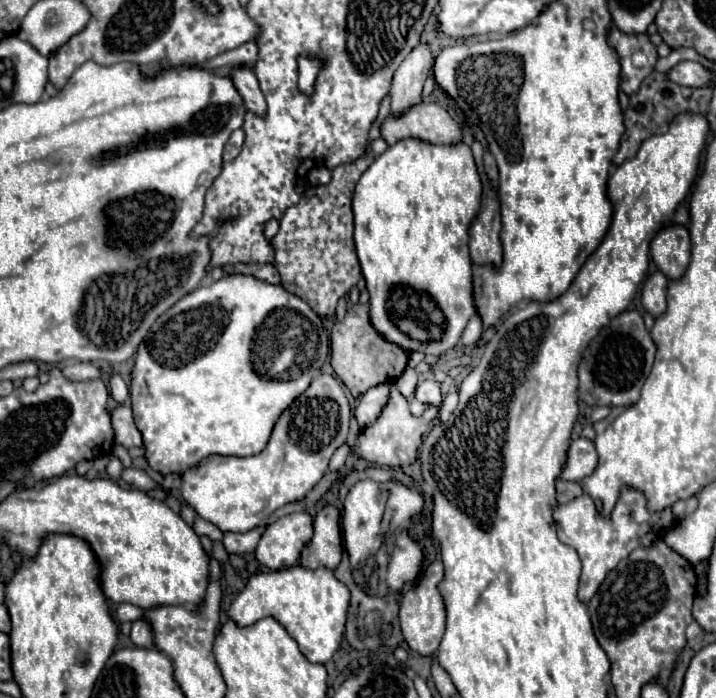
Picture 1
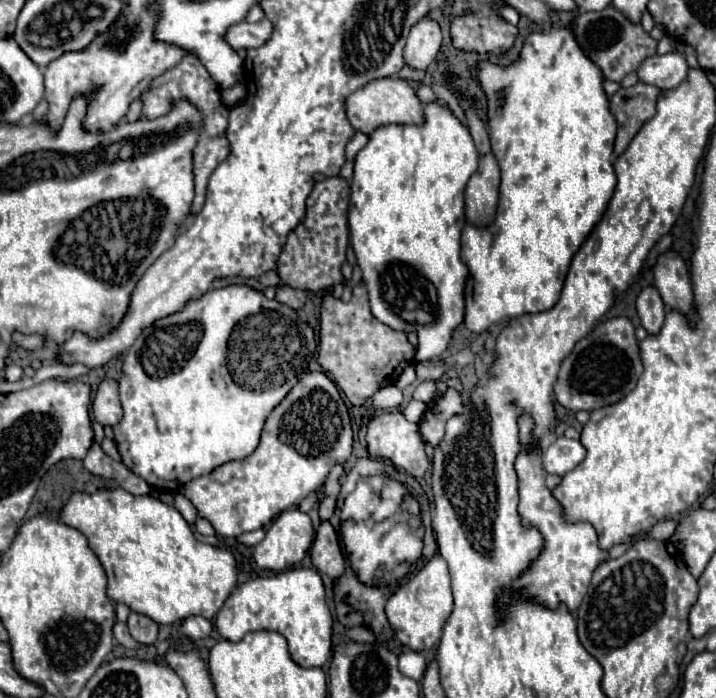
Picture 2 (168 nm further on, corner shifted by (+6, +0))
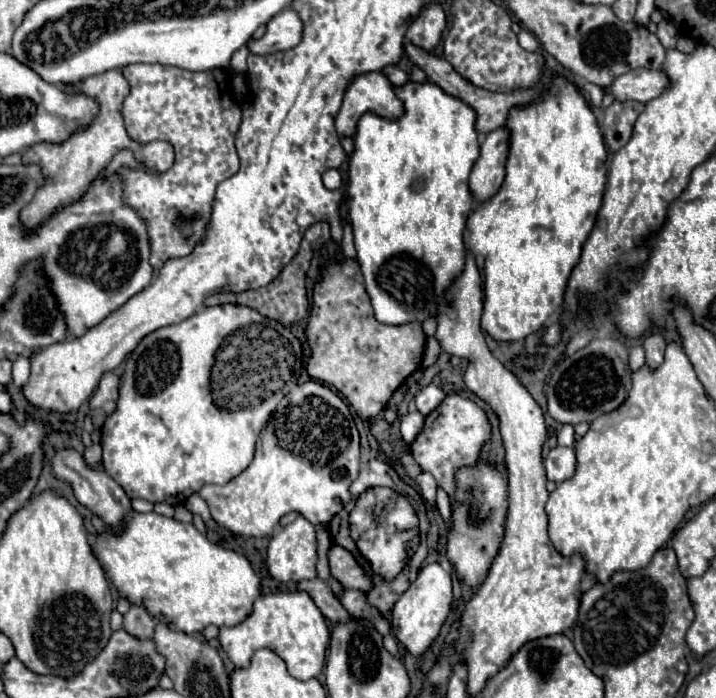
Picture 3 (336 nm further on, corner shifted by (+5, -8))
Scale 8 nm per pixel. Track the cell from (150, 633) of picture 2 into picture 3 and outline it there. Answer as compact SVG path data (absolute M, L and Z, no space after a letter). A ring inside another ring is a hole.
M133 604L131 610L123 616L123 628L129 634L135 634L135 638L153 638L155 620L143 606Z

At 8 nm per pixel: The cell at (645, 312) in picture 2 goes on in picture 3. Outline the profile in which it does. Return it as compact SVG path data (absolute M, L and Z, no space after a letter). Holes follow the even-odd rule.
M647 336L643 340L643 348L645 348L645 364L655 370L661 362L663 362L663 354L665 354L665 340L663 336Z

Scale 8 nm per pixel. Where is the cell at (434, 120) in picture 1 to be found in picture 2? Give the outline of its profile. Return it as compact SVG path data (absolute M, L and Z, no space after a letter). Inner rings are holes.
M382 78L370 82L362 90L356 90L346 100L348 120L358 132L372 134L380 126L402 124L402 126L422 126L424 124L424 102L416 96L414 88L400 78Z

